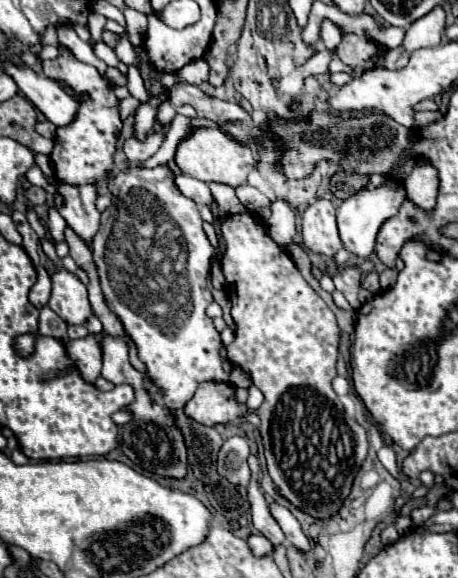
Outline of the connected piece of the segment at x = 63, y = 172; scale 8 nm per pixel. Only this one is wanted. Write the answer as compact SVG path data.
M59 46L59 56L53 60L43 60L43 74L47 78L55 78L65 82L79 98L79 110L67 126L59 126L55 134L55 148L51 152L53 164L55 164L55 176L61 182L69 184L85 184L93 182L99 190L99 194L107 194L109 180L105 174L113 168L113 154L115 154L115 142L121 130L121 118L119 118L119 98L115 96L113 86L127 86L127 76L119 72L119 68L107 68L107 72L101 76L95 66L89 66L73 56L73 52L65 46Z

